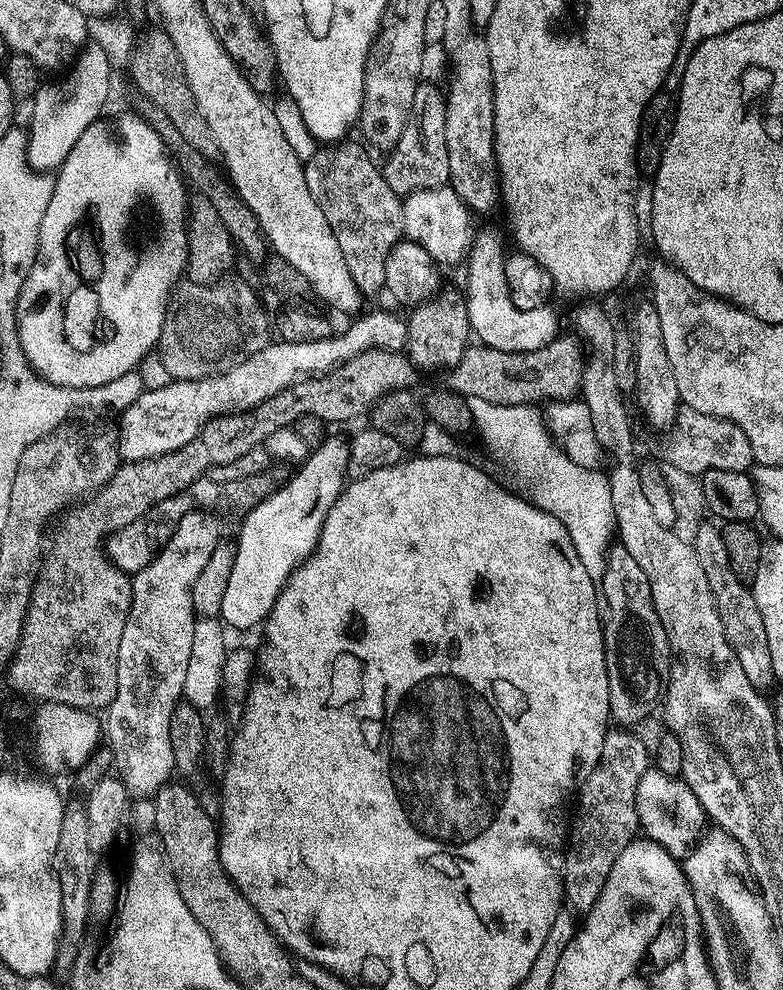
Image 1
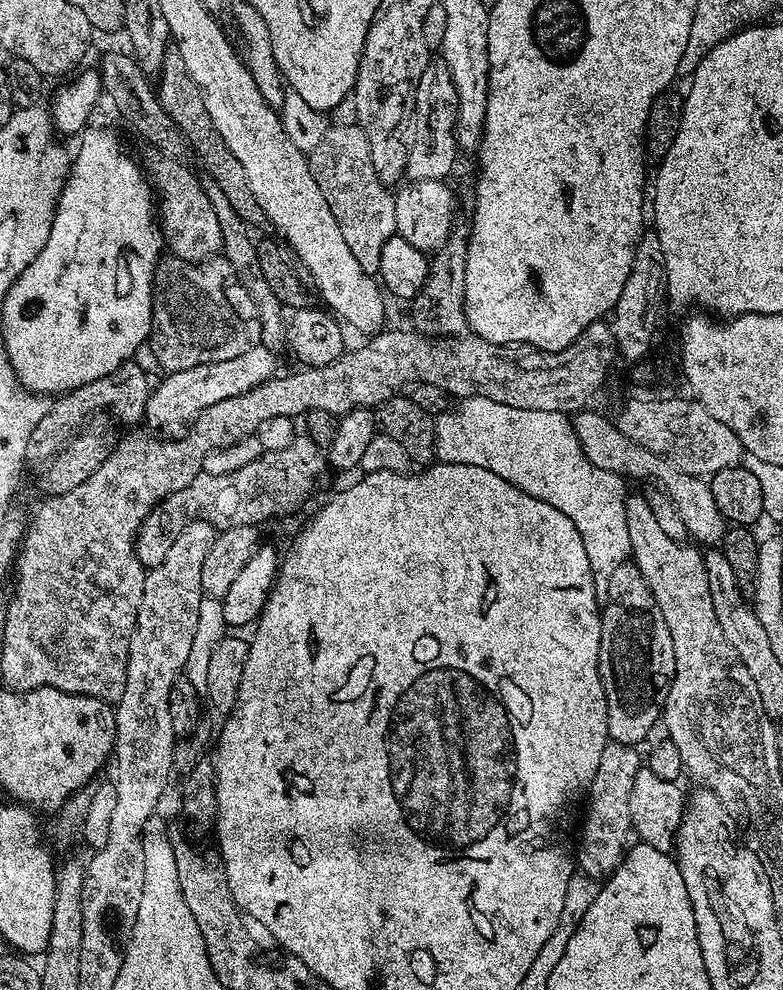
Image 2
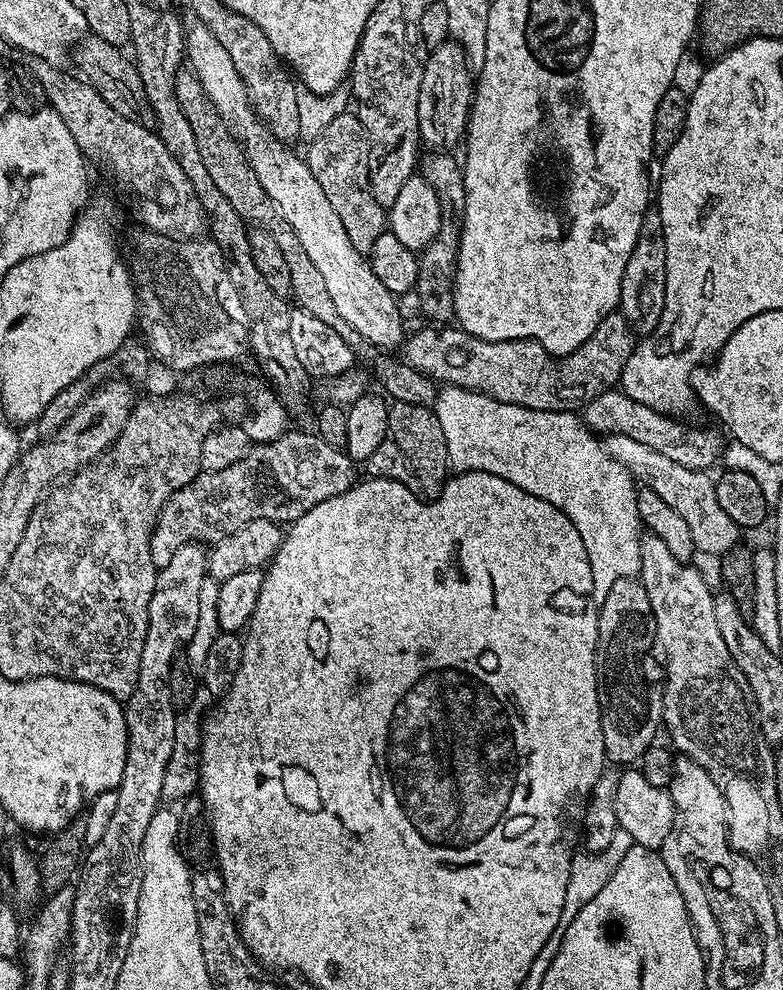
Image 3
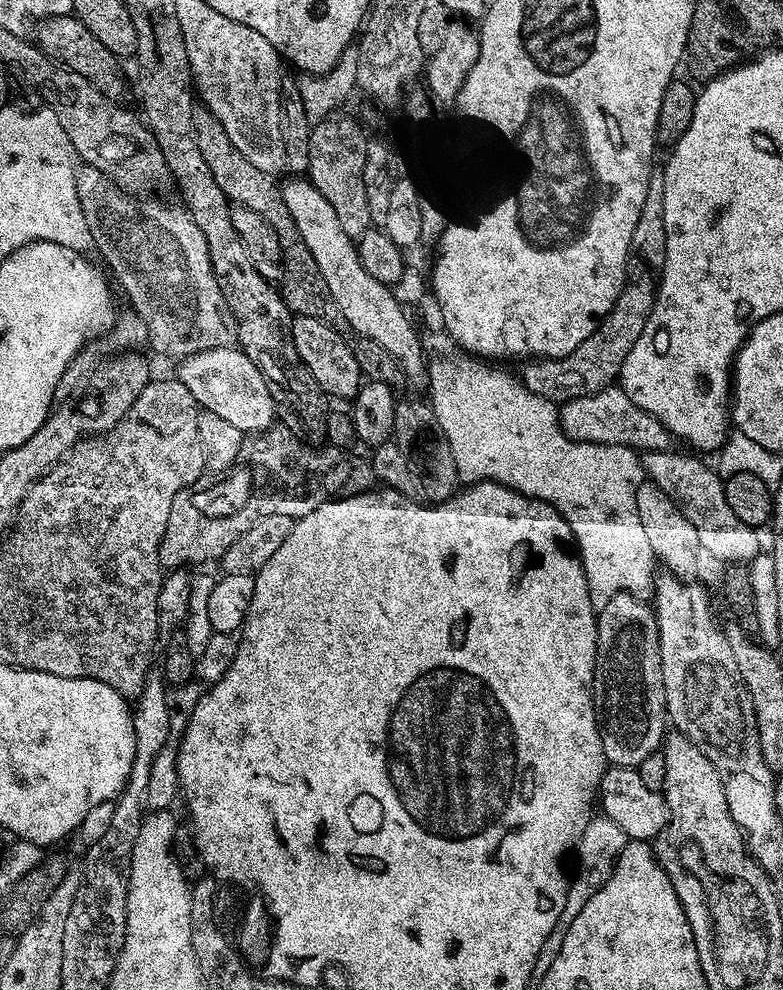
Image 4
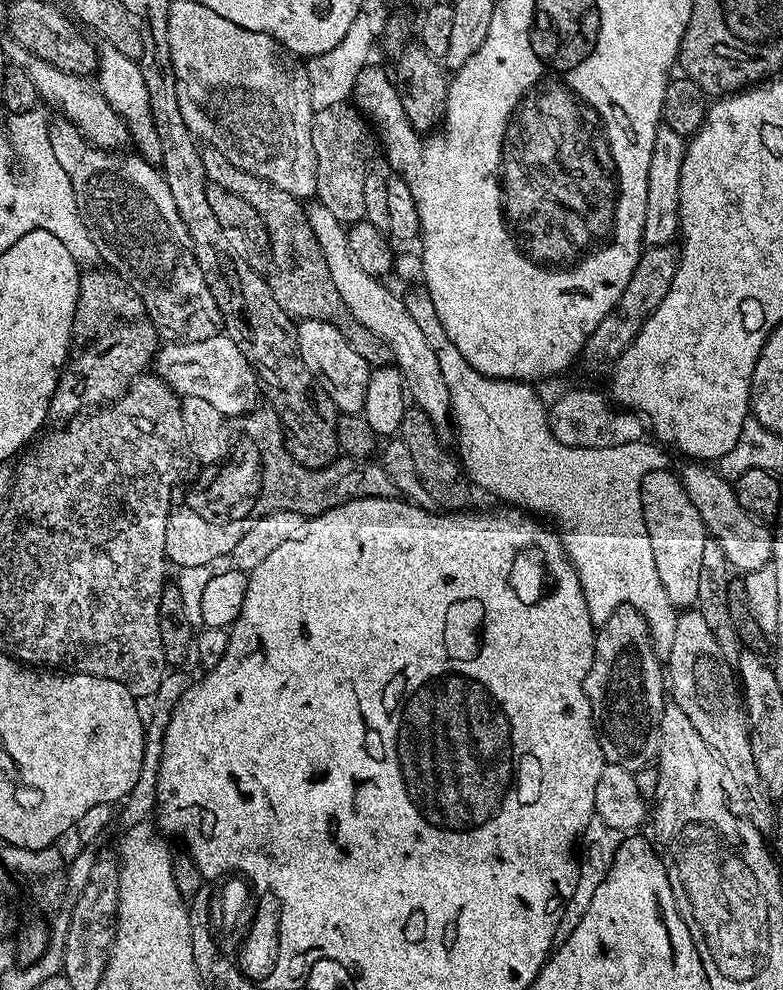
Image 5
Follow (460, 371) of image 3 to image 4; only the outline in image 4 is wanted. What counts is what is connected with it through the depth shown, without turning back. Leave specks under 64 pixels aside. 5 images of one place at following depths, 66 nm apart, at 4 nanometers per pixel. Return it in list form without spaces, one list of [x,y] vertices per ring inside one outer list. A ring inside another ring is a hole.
[[[640,276],[629,279],[625,283],[624,289],[620,291],[620,296],[616,299],[616,305],[610,310],[610,314],[600,321],[600,325],[594,330],[594,334],[590,338],[586,338],[586,342],[582,342],[582,346],[578,346],[570,354],[561,356],[559,360],[550,360],[547,358],[532,358],[527,361],[528,364],[524,368],[524,376],[522,382],[534,394],[545,396],[547,400],[553,402],[563,402],[573,400],[574,398],[582,398],[583,396],[592,396],[596,392],[601,392],[604,388],[611,388],[617,383],[622,366],[626,362],[626,354],[630,354],[630,350],[634,350],[634,342],[638,342],[638,334],[642,334],[642,326],[646,317],[652,313],[652,305],[656,303],[657,285],[648,276]]]

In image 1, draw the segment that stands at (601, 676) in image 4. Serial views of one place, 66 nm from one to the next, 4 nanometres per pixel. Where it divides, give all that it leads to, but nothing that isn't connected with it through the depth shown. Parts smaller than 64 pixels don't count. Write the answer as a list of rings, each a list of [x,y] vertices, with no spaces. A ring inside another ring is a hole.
[[[613,546],[608,549],[608,565],[604,577],[598,582],[598,592],[606,609],[604,629],[604,657],[606,658],[606,674],[610,682],[611,719],[620,726],[636,726],[652,711],[661,707],[664,693],[668,691],[668,678],[672,675],[674,657],[672,643],[668,641],[666,630],[662,626],[662,618],[658,618],[658,610],[654,610],[654,602],[650,594],[650,582],[646,573],[625,548]]]

